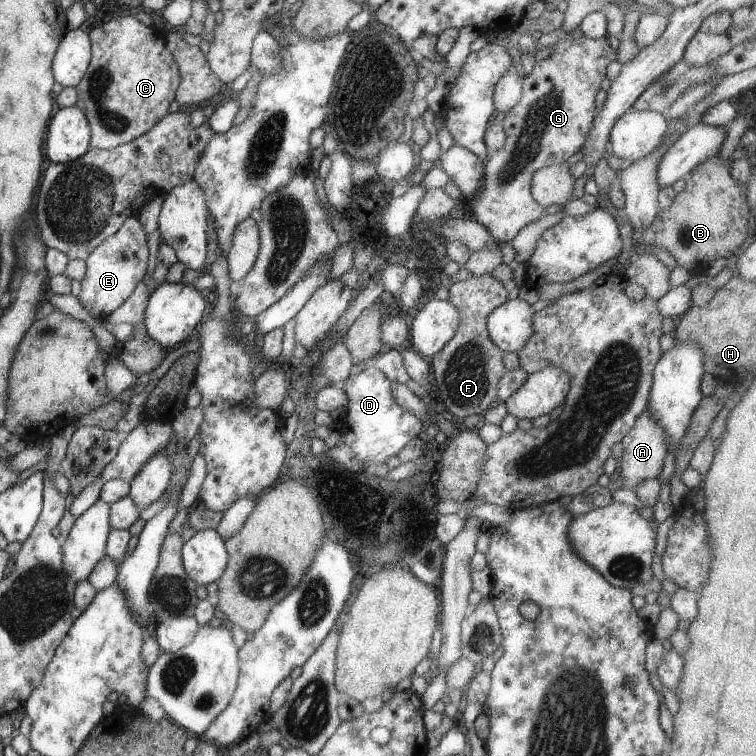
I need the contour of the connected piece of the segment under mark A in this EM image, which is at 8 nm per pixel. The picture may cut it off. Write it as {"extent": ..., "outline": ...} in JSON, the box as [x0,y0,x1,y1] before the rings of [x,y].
{"extent":[617,410,665,492],"outline":[[[645,410],[639,414],[639,418],[635,420],[633,428],[623,436],[621,442],[622,455],[617,460],[617,470],[620,476],[621,488],[627,488],[634,492],[635,486],[643,480],[656,480],[663,466],[665,458],[665,432],[663,428],[651,418],[651,414]]]}

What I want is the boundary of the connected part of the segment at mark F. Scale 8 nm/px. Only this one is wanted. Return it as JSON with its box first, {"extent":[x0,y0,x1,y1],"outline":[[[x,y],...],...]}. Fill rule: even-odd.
{"extent":[428,273,507,420],"outline":[[[490,273],[453,282],[448,288],[447,302],[458,310],[459,324],[449,342],[428,361],[446,411],[461,420],[470,415],[480,417],[499,402],[495,390],[499,378],[505,374],[504,352],[490,340],[486,320],[497,306],[507,300],[506,293],[501,282]]]}

